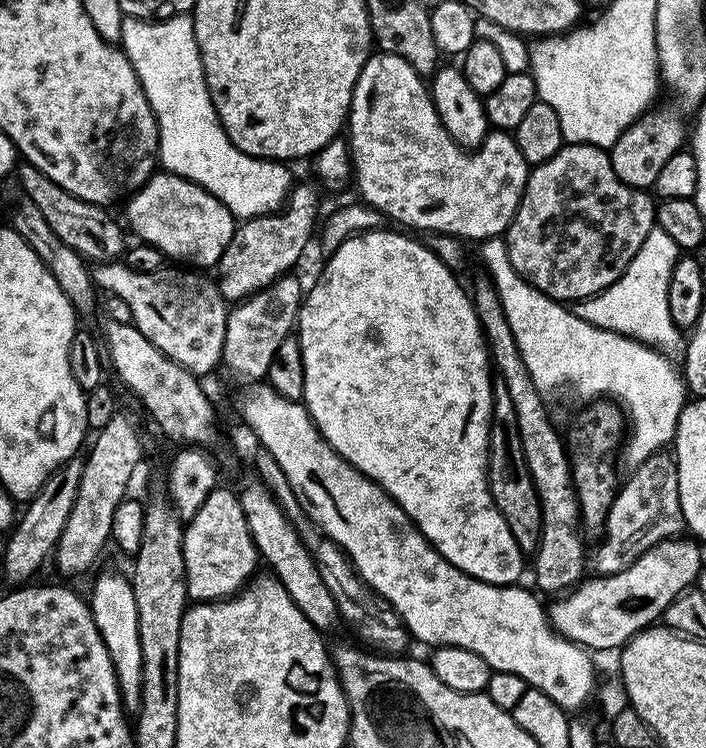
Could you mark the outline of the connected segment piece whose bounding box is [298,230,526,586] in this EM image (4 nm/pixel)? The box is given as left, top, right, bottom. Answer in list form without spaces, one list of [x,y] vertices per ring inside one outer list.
[[[384,231],[359,232],[358,235],[342,242],[342,246],[338,246],[338,250],[334,250],[327,257],[324,280],[318,281],[309,292],[307,289],[303,297],[298,317],[298,339],[302,346],[302,366],[306,374],[302,403],[328,445],[342,459],[371,478],[379,488],[386,490],[386,494],[392,497],[398,506],[402,506],[405,514],[416,523],[428,543],[433,544],[440,551],[440,555],[446,557],[454,567],[482,582],[501,586],[516,584],[524,568],[526,572],[526,556],[521,552],[518,542],[514,542],[514,534],[510,534],[510,526],[506,526],[506,518],[502,518],[488,489],[488,439],[492,433],[494,369],[471,295],[466,291],[465,285],[463,288],[456,281],[457,273],[444,265],[432,253],[427,243],[420,241],[419,244],[400,232]]]

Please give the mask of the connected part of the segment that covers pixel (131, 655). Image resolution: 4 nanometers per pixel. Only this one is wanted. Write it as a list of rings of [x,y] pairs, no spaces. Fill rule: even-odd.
[[[104,572],[96,580],[90,595],[90,607],[94,626],[98,626],[98,634],[102,634],[102,642],[106,642],[106,650],[110,654],[110,662],[114,662],[114,674],[120,691],[120,701],[129,713],[140,711],[142,702],[142,646],[138,642],[138,606],[134,602],[132,581],[127,575],[119,576],[116,572]]]

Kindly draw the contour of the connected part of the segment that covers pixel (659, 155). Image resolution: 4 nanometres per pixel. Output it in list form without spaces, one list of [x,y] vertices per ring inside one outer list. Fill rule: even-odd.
[[[658,108],[649,110],[636,119],[610,149],[614,174],[635,188],[651,189],[662,166],[666,166],[667,160],[674,158],[674,154],[686,144],[686,124],[684,128],[683,118],[668,108]]]

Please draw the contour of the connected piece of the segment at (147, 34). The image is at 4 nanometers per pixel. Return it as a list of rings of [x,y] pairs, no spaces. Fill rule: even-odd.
[[[181,14],[168,20],[125,19],[122,38],[119,43],[134,66],[136,77],[140,79],[142,90],[156,115],[156,125],[160,131],[158,160],[163,171],[186,178],[202,186],[214,198],[218,198],[231,210],[233,216],[241,221],[251,220],[253,216],[266,216],[269,212],[279,212],[285,207],[288,193],[294,187],[292,172],[287,163],[274,160],[259,160],[256,156],[238,150],[230,142],[226,130],[220,125],[218,114],[212,105],[208,87],[204,81],[204,67],[200,61],[200,51],[194,38],[191,15]]]

